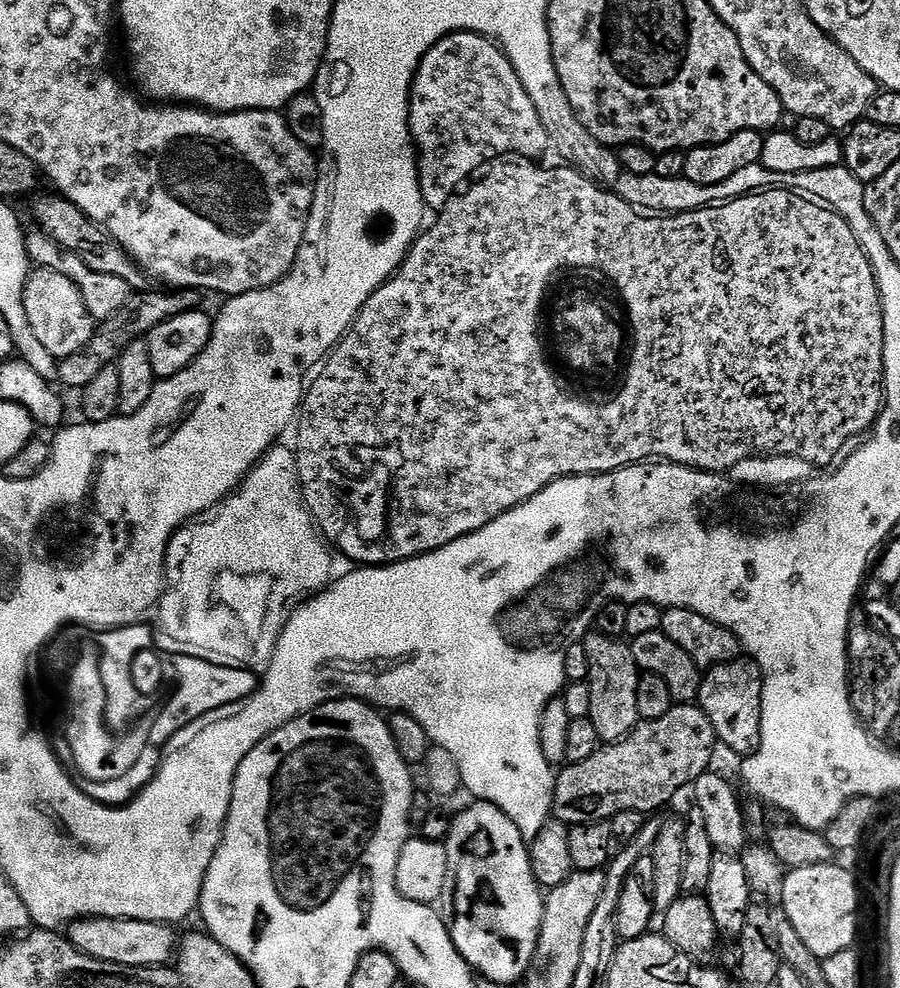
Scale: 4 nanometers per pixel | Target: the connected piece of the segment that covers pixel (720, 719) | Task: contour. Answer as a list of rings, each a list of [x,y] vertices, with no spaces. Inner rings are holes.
[[[737,658],[728,664],[715,664],[713,668],[707,669],[703,673],[700,681],[700,694],[698,697],[698,707],[710,718],[710,722],[716,731],[717,741],[724,744],[732,752],[737,752],[740,758],[747,757],[755,753],[760,746],[760,707],[762,706],[762,686],[764,685],[764,675],[760,672],[760,667],[751,658]]]

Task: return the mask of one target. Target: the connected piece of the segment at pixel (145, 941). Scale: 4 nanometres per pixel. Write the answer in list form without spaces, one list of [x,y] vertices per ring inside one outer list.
[[[85,916],[67,925],[66,938],[82,954],[98,962],[110,962],[127,968],[162,968],[173,959],[178,948],[178,936],[166,924],[145,920],[115,920],[101,916]]]

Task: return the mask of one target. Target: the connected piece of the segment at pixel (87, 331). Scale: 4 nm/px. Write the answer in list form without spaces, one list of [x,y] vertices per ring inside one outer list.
[[[36,268],[25,279],[24,309],[30,330],[34,330],[34,338],[38,338],[38,342],[42,342],[42,346],[46,346],[46,350],[54,357],[74,354],[93,334],[93,318],[86,310],[76,284],[49,268]]]

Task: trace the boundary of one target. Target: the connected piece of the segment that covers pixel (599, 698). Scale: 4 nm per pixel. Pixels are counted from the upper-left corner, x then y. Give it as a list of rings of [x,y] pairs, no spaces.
[[[597,631],[585,636],[582,643],[588,659],[586,683],[590,694],[590,706],[587,719],[594,722],[594,730],[598,730],[601,741],[618,741],[624,736],[629,736],[641,719],[637,692],[642,673],[637,668],[632,657],[632,649],[627,643],[610,636],[603,636]]]

